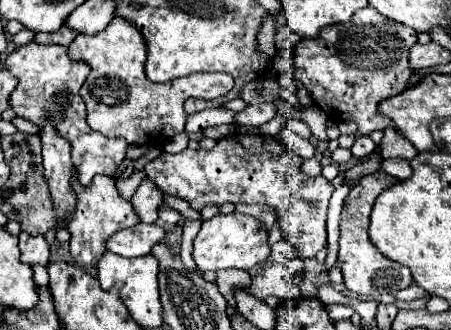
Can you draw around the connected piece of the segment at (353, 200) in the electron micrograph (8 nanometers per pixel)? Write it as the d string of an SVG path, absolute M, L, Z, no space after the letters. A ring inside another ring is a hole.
M384 171L364 175L344 201L342 223L340 223L342 237L340 237L340 251L338 251L338 267L342 269L346 289L356 293L356 295L362 295L362 297L364 295L374 297L378 293L396 293L398 289L404 289L412 283L410 269L386 259L384 255L380 255L368 237L368 223L370 223L372 205L374 205L376 197L394 183L396 183L396 179ZM374 283L376 283L376 287L374 287Z

